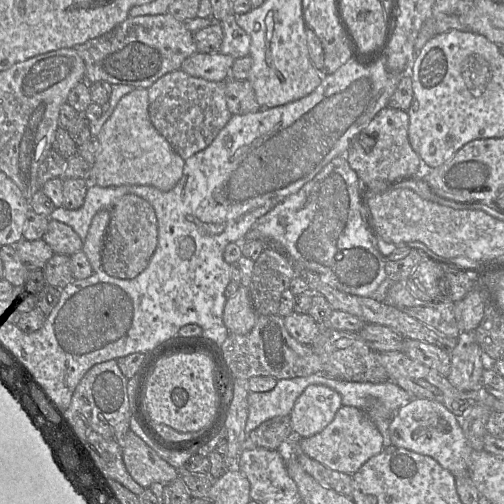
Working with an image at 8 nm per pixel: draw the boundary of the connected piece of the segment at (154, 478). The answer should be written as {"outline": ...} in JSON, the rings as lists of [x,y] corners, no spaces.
{"outline":[[[131,430],[123,440],[123,461],[131,477],[144,489],[154,483],[169,484],[180,477],[178,469],[163,460]]]}

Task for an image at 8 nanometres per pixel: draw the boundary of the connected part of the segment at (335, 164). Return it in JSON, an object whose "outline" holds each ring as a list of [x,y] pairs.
{"outline":[[[335,157],[297,193],[288,196],[258,218],[252,229],[262,235],[266,244],[272,242],[276,245],[292,261],[295,269],[304,268],[314,272],[324,283],[342,292],[375,298],[375,291],[388,278],[385,270],[387,259],[378,249],[375,232],[364,213],[362,192],[362,182],[346,157]]]}

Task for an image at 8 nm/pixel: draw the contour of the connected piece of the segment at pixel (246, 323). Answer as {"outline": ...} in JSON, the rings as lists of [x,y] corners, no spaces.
{"outline":[[[240,285],[238,291],[227,299],[224,307],[223,322],[226,328],[233,334],[247,334],[253,329],[257,317],[249,288]]]}

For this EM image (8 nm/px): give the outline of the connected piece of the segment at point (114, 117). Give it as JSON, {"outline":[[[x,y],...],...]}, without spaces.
{"outline":[[[135,88],[119,100],[97,138],[100,150],[91,168],[97,185],[101,187],[151,185],[161,191],[169,191],[183,175],[185,160],[174,151],[150,120],[146,88]]]}

